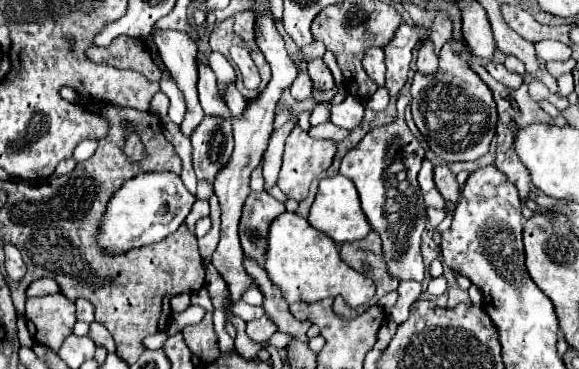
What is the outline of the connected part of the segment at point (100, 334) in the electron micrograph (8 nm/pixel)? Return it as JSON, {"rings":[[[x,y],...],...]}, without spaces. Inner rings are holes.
{"rings":[[[91,323],[89,337],[91,337],[97,345],[103,345],[107,351],[115,351],[115,343],[113,343],[113,339],[109,339],[109,331],[105,329],[105,325],[101,325],[101,323]]]}

